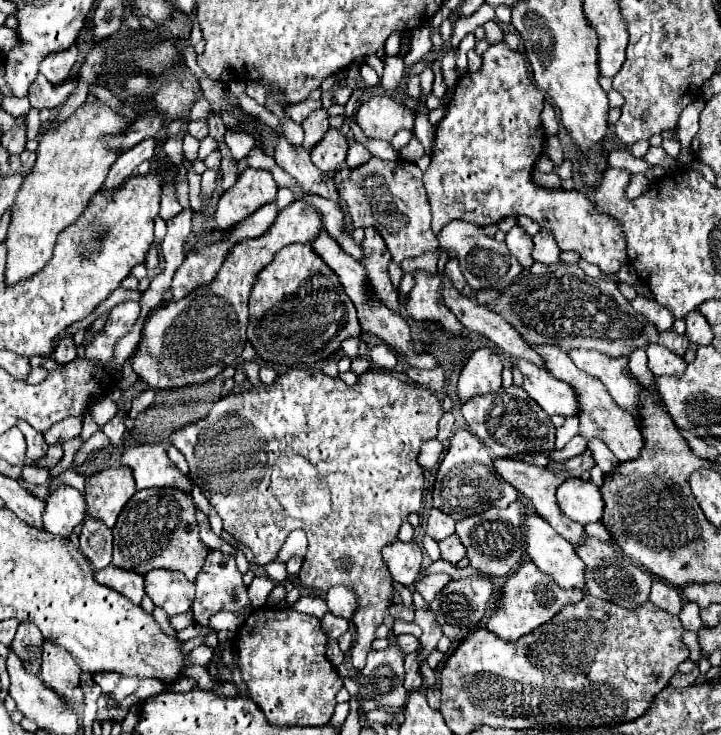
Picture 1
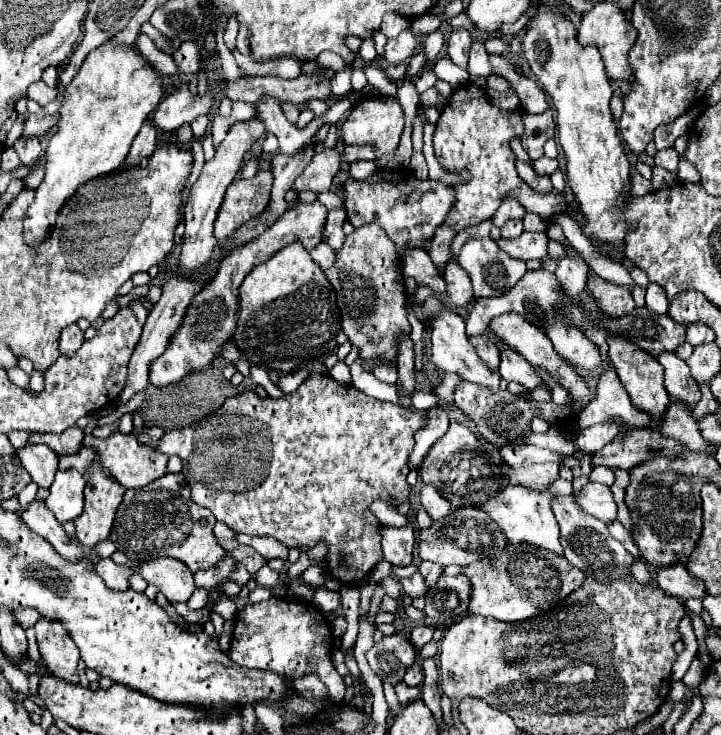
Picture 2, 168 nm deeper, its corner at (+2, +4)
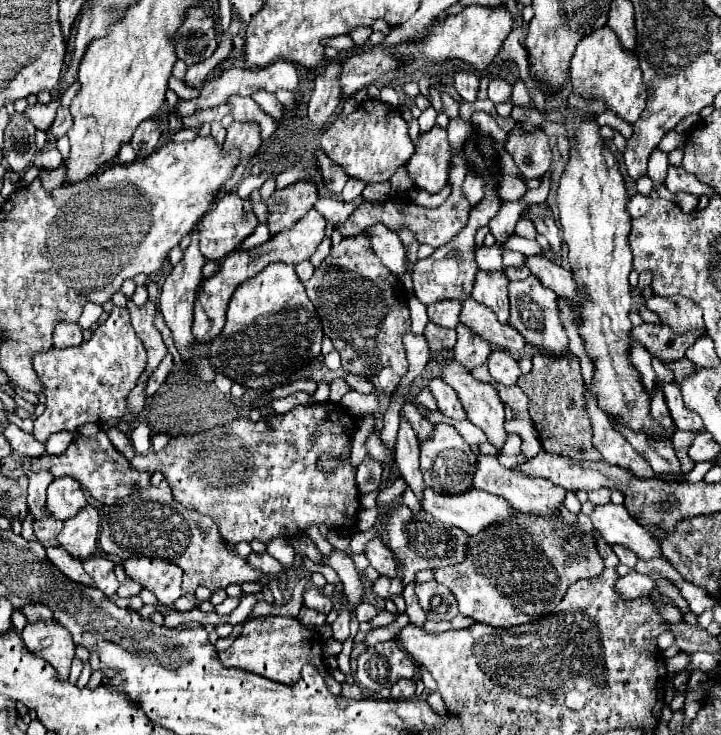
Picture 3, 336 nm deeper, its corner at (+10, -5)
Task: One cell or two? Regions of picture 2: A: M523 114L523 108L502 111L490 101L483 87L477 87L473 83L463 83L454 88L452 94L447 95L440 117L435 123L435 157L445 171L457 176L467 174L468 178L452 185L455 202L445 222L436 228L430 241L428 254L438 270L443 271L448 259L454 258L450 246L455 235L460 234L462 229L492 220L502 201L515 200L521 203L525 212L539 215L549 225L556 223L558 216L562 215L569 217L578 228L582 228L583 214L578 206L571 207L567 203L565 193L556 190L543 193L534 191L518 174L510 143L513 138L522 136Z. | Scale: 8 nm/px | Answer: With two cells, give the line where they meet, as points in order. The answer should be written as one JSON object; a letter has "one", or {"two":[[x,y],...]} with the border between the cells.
{"A":"one"}

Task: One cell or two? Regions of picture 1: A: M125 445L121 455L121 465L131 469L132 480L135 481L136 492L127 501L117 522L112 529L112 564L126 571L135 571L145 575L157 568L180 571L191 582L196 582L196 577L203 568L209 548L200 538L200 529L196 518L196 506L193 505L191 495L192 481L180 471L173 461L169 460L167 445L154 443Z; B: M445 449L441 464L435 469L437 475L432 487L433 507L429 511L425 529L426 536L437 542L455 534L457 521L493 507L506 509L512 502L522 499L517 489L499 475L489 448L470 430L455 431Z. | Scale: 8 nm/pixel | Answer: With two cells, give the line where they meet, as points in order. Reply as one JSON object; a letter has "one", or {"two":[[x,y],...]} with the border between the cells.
{"A":{"two":[[136,491],[148,487],[177,486],[189,492]]},"B":{"two":[[433,507],[435,506],[443,510],[455,522]]}}

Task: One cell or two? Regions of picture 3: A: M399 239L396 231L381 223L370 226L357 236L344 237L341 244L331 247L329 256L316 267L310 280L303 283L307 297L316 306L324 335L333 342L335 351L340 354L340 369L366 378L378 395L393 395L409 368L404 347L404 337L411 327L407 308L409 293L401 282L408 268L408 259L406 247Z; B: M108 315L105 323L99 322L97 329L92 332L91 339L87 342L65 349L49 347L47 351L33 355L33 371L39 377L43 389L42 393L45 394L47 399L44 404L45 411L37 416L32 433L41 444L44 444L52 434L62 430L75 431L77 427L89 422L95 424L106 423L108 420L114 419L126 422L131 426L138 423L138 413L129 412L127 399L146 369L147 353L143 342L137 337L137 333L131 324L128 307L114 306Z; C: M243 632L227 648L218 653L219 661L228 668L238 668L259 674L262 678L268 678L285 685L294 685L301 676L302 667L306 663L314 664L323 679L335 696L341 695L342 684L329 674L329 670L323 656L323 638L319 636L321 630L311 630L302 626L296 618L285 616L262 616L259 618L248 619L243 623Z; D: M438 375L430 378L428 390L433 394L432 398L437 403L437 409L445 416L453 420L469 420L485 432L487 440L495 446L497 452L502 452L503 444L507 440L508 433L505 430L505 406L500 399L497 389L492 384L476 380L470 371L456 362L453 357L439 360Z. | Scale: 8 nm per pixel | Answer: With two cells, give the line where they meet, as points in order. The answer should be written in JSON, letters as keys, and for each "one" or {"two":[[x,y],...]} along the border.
{"A":{"two":[[363,232],[367,234],[370,249],[377,258],[400,279]]},"B":"one","C":"one","D":{"two":[[437,375],[456,394],[465,412],[466,419]]}}

